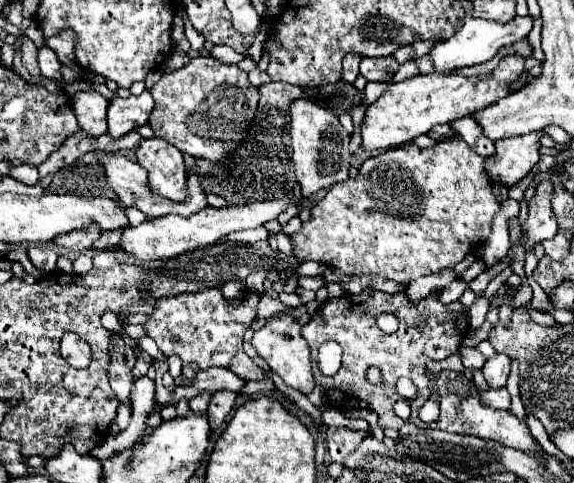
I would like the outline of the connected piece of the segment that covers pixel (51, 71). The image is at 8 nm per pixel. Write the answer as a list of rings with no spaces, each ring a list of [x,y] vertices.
[[[43,46],[39,48],[37,52],[37,62],[39,62],[39,68],[41,68],[41,74],[45,78],[53,78],[57,82],[61,82],[61,74],[59,74],[59,68],[61,68],[61,62],[59,58],[55,56],[55,52],[49,48],[49,46]]]

